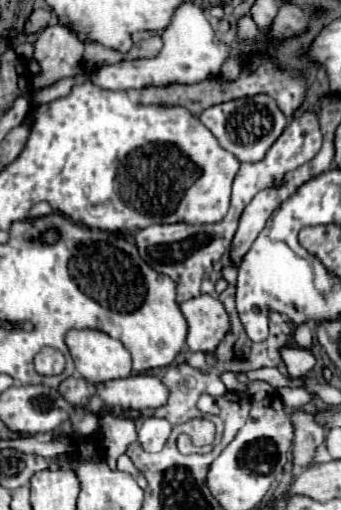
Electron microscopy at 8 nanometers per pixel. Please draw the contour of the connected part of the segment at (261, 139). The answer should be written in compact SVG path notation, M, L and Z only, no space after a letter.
M266 94L210 106L200 114L200 122L218 138L220 146L234 154L240 162L260 162L286 128L284 114L276 106L276 102Z

